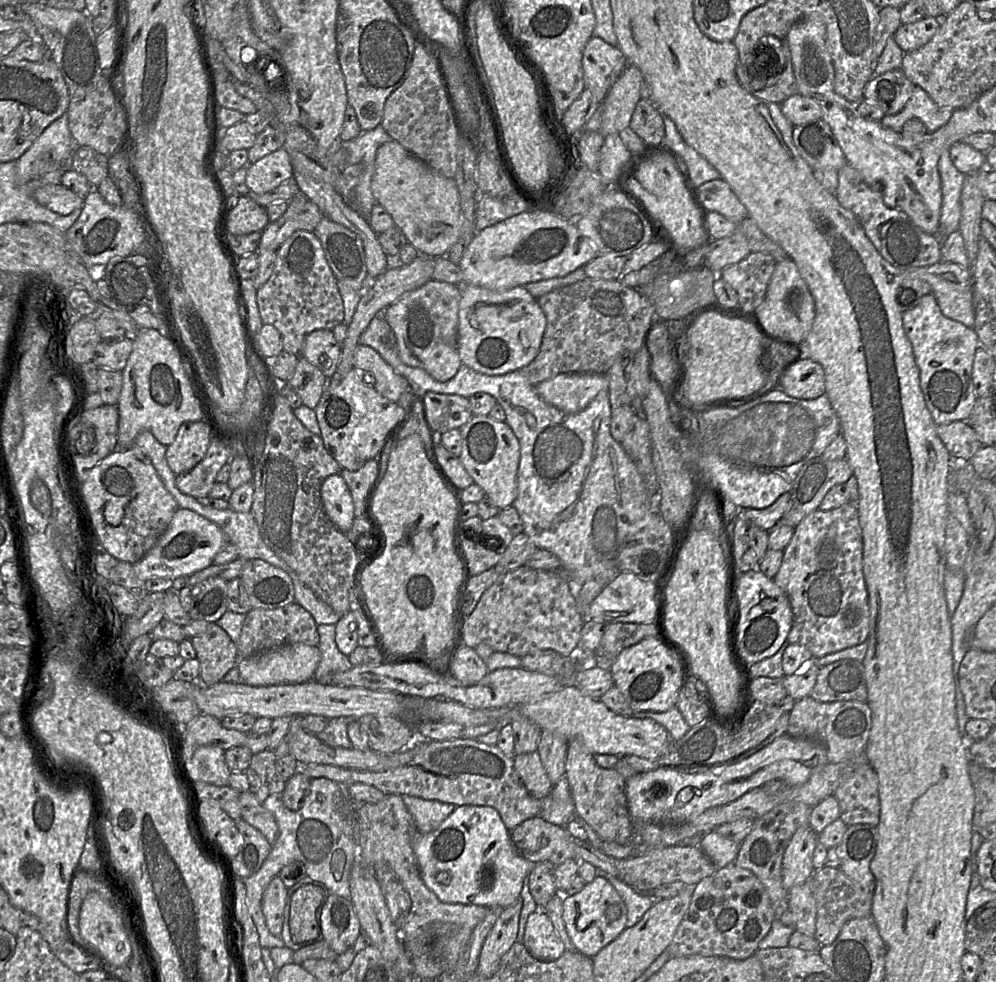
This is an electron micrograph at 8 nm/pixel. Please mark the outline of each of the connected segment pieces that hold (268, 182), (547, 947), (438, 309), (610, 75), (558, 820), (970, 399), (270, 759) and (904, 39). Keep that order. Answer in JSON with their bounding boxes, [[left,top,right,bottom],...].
[[245,147,294,195],[523,908,566,961],[384,280,462,382],[582,37,628,101],[538,777,577,827],[902,293,980,424],[245,750,277,804],[893,17,940,53]]

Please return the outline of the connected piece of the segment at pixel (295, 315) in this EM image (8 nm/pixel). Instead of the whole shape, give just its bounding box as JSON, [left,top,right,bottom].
[257,230,344,356]

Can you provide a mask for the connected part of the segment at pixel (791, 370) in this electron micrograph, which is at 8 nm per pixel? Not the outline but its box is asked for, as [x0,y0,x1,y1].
[778,357,826,399]

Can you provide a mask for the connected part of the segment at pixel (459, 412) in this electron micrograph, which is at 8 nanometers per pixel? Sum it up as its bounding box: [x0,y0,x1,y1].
[420,391,473,434]

